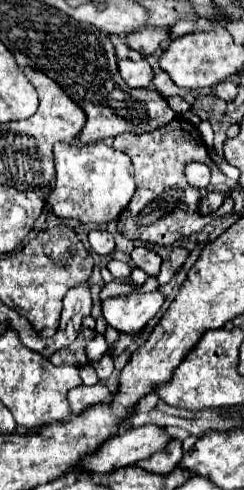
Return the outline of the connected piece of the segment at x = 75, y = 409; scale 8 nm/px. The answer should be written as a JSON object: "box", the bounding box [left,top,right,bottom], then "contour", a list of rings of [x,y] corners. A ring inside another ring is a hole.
{"box":[69,384,111,414],"contour":[[[95,384],[95,386],[77,386],[71,388],[69,394],[69,406],[73,414],[81,414],[85,408],[93,406],[93,404],[103,404],[103,402],[111,402],[111,392],[103,386],[103,384]]]}

